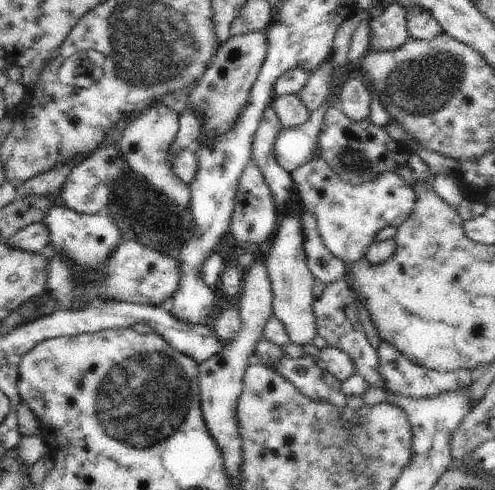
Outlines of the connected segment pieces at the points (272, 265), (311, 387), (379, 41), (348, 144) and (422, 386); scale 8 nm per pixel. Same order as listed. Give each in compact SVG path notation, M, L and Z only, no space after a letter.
M282 212L277 225L278 230L272 239L266 266L270 274L273 292L273 317L278 318L284 326L291 342L305 346L316 337L316 318L313 310L314 276L306 264L304 252L304 234L300 214Z
M284 354L272 368L289 380L304 396L313 400L324 400L335 406L346 404L346 395L341 391L341 381L317 364L310 355L291 358Z
M393 2L375 19L370 21L370 49L398 50L410 39L407 31L407 9Z
M337 103L331 104L326 111L320 132L318 156L326 161L340 180L348 184L360 186L366 182L374 182L384 172L402 176L406 186L410 188L414 188L416 182L432 181L428 164L406 142L393 139L384 127L374 126L369 118L360 122L350 120Z
M381 342L378 348L378 372L382 376L384 389L390 394L398 394L404 398L437 398L441 392L456 392L456 390L468 390L472 385L475 374L469 370L458 370L458 372L436 372L436 370L428 370L422 368L418 364L414 364L406 360L406 356L402 356L399 350L394 346L390 346L388 342Z

